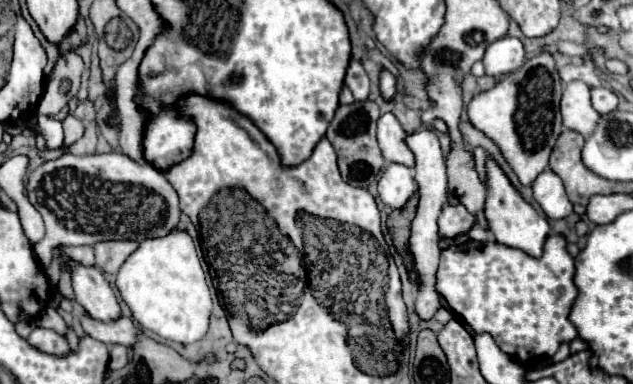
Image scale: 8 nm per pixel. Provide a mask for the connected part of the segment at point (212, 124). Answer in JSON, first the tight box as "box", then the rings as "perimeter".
{"box":[162,95,388,251],"perimeter":[[[188,95],[180,99],[178,107],[182,115],[190,117],[198,125],[194,153],[162,175],[176,189],[180,197],[180,209],[192,219],[192,223],[198,225],[198,215],[202,207],[210,203],[214,193],[224,189],[242,189],[252,199],[258,199],[262,207],[266,207],[266,213],[274,217],[286,235],[290,235],[290,241],[294,247],[298,247],[298,251],[304,251],[302,231],[296,225],[300,211],[322,219],[338,219],[346,227],[358,227],[358,231],[366,231],[366,235],[374,237],[378,247],[388,247],[382,237],[380,213],[374,197],[366,189],[356,189],[342,181],[336,165],[336,151],[326,137],[316,145],[312,157],[302,165],[284,167],[274,145],[248,117],[238,113],[234,107],[200,95]]]}

